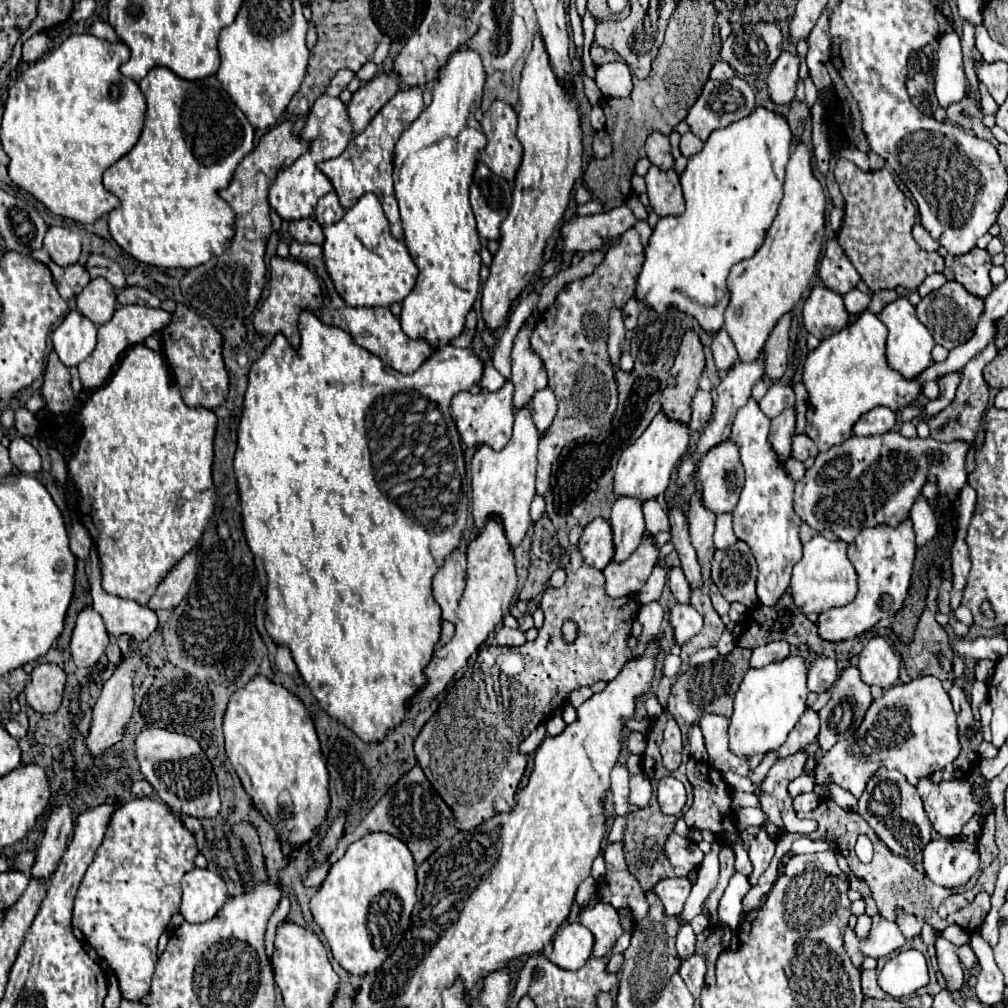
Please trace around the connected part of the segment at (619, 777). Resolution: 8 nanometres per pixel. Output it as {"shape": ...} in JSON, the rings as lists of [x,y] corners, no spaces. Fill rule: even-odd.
{"shape":[[[617,764],[611,772],[611,792],[615,798],[615,816],[625,816],[631,808],[627,804],[629,794],[629,770],[627,764]]]}

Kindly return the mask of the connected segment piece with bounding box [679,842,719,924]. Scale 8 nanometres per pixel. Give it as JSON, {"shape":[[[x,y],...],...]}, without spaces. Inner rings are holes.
{"shape":[[[713,842],[713,850],[705,856],[701,866],[697,868],[693,890],[691,890],[691,894],[689,894],[687,902],[685,902],[685,908],[683,908],[681,916],[679,916],[681,924],[689,924],[697,914],[701,914],[703,900],[715,888],[715,882],[717,882],[717,876],[719,876],[719,860],[717,860],[719,850],[715,850],[715,846],[719,846],[719,844]]]}

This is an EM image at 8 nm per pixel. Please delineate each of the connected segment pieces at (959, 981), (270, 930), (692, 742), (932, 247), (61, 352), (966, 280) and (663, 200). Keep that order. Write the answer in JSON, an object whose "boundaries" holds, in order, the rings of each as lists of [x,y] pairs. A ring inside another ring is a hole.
{"boundaries":[[[[939,936],[937,942],[935,942],[935,948],[937,948],[939,970],[941,970],[941,974],[947,980],[947,990],[949,992],[961,990],[965,986],[965,980],[963,980],[961,962],[957,958],[957,946],[951,944],[951,942],[947,942],[943,936]]],[[[283,898],[268,921],[265,932],[265,952],[269,959],[271,958],[274,950],[274,939],[277,926],[280,922],[283,922],[286,919],[289,912],[290,900],[288,898]]],[[[697,724],[691,726],[689,732],[689,746],[691,746],[691,756],[699,762],[707,762],[707,752],[705,752],[705,744],[703,744],[703,734],[699,730]]],[[[919,222],[913,226],[913,238],[915,238],[915,242],[917,242],[925,252],[935,252],[935,250],[939,248],[939,244],[923,230],[923,226],[921,226]]],[[[71,310],[65,320],[53,330],[51,340],[59,360],[67,368],[73,368],[89,358],[95,350],[97,326],[91,320],[83,318],[83,314],[79,314],[77,310]]],[[[973,248],[963,256],[945,256],[943,274],[947,280],[963,284],[969,294],[977,298],[987,298],[987,294],[993,290],[993,284],[989,280],[991,266],[993,264],[987,250]]],[[[651,166],[647,176],[647,194],[651,208],[659,216],[679,216],[685,210],[685,198],[681,192],[679,176],[675,170],[659,170],[657,166]]]]}

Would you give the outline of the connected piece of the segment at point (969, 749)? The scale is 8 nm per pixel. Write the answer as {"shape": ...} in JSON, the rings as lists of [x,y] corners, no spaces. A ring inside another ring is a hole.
{"shape":[[[953,686],[949,690],[949,696],[957,712],[957,728],[959,728],[959,742],[961,742],[961,752],[953,762],[953,772],[955,772],[953,778],[965,778],[967,770],[971,770],[971,762],[975,762],[975,758],[979,756],[977,748],[983,740],[981,724],[975,722],[971,706],[959,686]]]}

